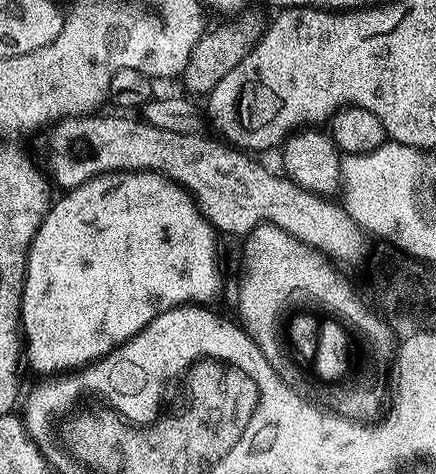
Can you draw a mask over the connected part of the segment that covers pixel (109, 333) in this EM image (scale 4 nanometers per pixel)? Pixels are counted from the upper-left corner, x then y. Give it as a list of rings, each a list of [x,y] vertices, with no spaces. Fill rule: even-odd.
[[[132,170],[108,171],[94,177],[82,185],[65,190],[64,195],[49,207],[38,233],[28,250],[28,269],[24,274],[24,297],[20,302],[20,322],[22,339],[26,344],[26,359],[32,362],[36,371],[44,373],[64,373],[80,369],[97,359],[108,355],[116,347],[121,347],[130,337],[134,337],[154,317],[181,305],[208,305],[211,299],[224,287],[224,275],[220,272],[220,247],[216,244],[218,232],[212,222],[201,211],[196,200],[175,180],[159,171]]]

